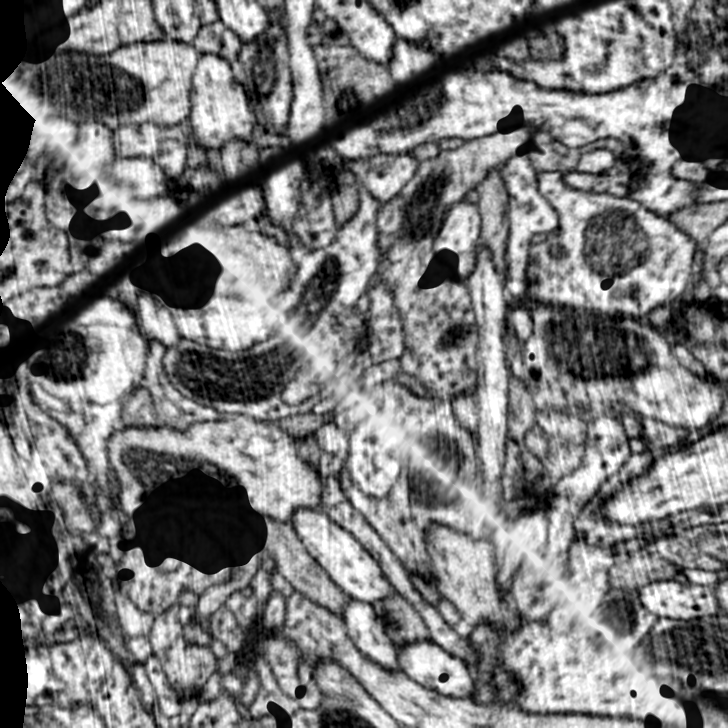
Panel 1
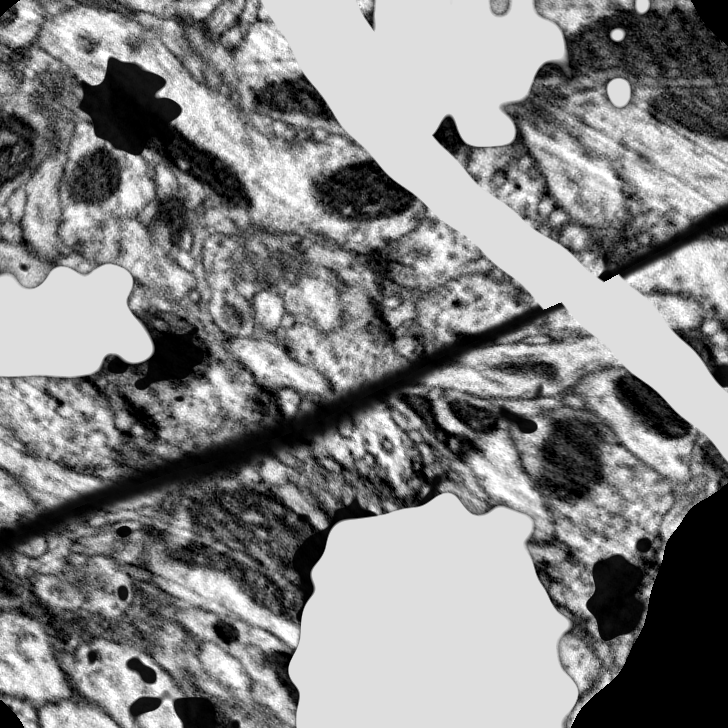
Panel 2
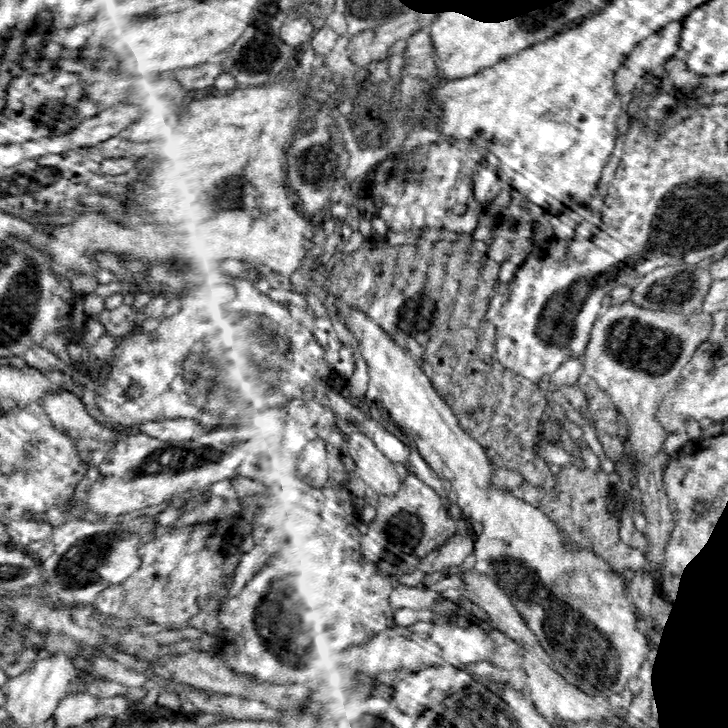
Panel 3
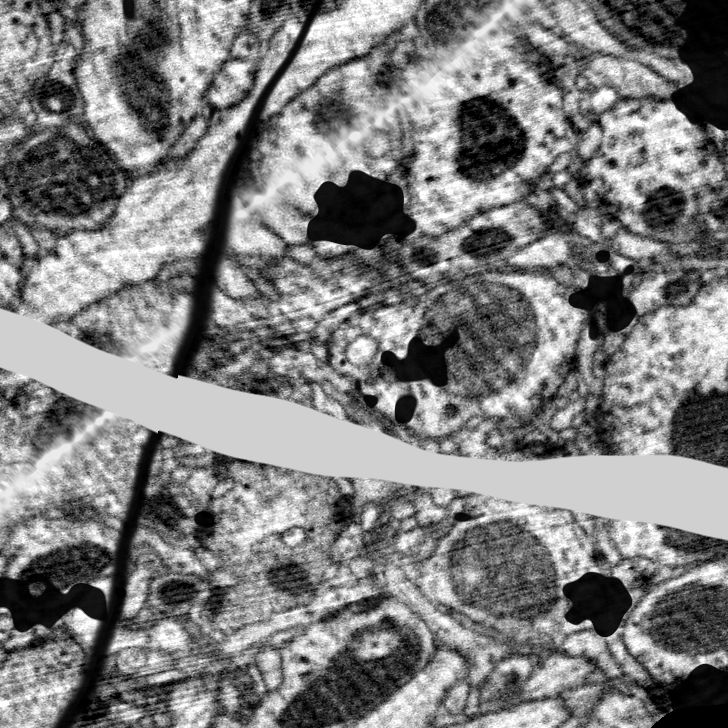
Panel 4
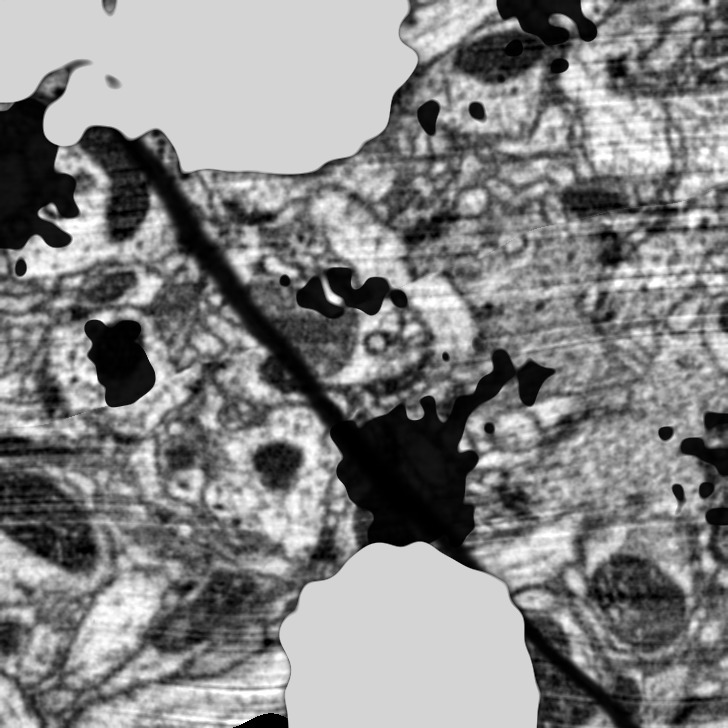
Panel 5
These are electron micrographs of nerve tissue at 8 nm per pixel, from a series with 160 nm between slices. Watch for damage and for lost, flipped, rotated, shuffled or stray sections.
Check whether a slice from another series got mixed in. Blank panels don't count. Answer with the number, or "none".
1

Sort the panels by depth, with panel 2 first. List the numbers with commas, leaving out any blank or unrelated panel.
2, 3, 5, 4

